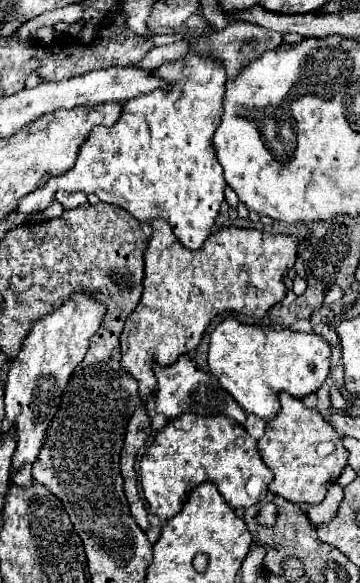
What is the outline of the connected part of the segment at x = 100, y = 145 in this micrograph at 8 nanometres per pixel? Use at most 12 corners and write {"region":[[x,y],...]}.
{"region":[[188,53],[168,91],[94,127],[72,171],[26,195],[96,193],[202,249],[226,189],[212,155],[228,77]]}

